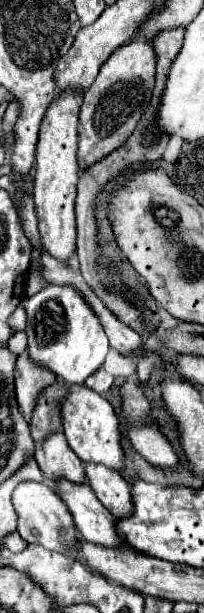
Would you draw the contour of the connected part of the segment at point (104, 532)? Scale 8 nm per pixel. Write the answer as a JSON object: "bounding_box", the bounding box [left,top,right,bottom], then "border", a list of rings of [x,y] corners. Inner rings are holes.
{"bounding_box":[52,480,124,548],"border":[[[60,480],[54,482],[52,488],[56,488],[58,496],[66,502],[74,518],[76,532],[82,540],[108,548],[124,546],[114,532],[114,516],[104,508],[104,504],[100,504],[100,500],[86,482],[72,484],[68,480]]]}

